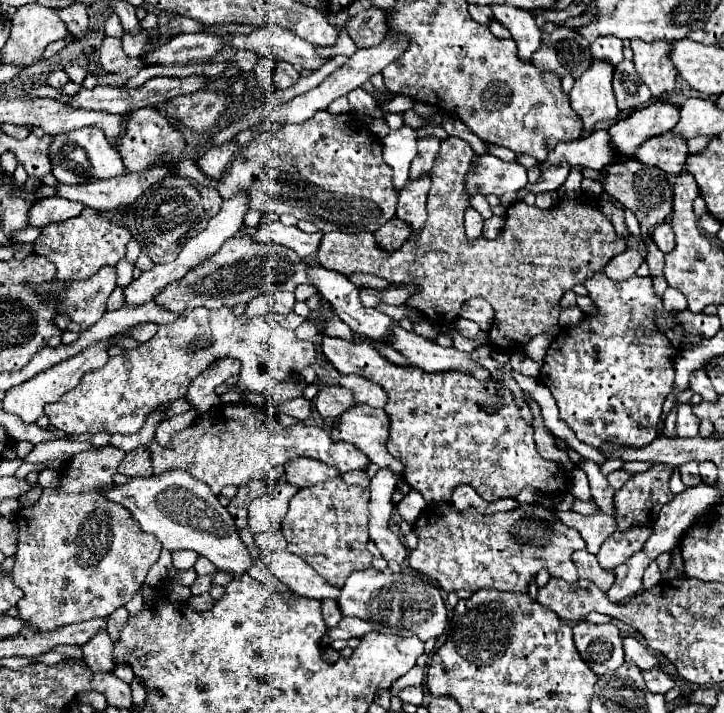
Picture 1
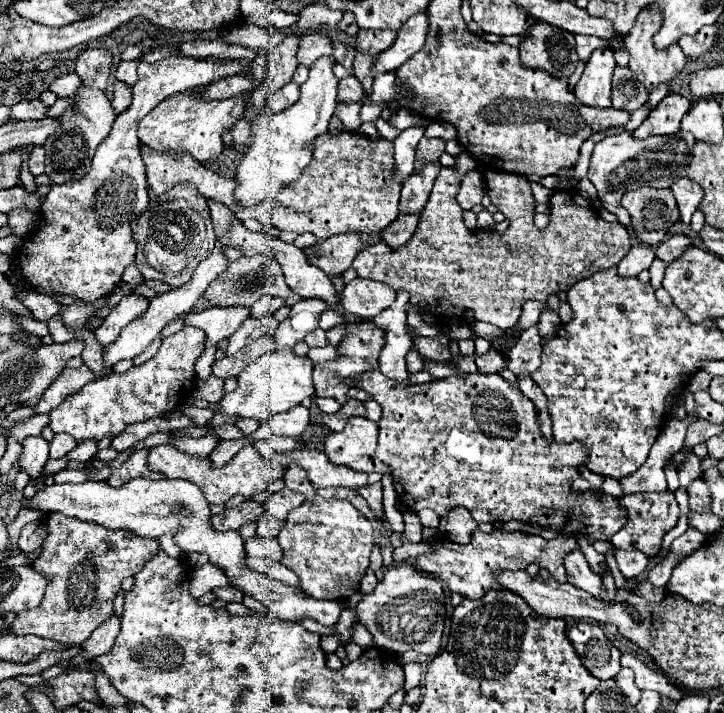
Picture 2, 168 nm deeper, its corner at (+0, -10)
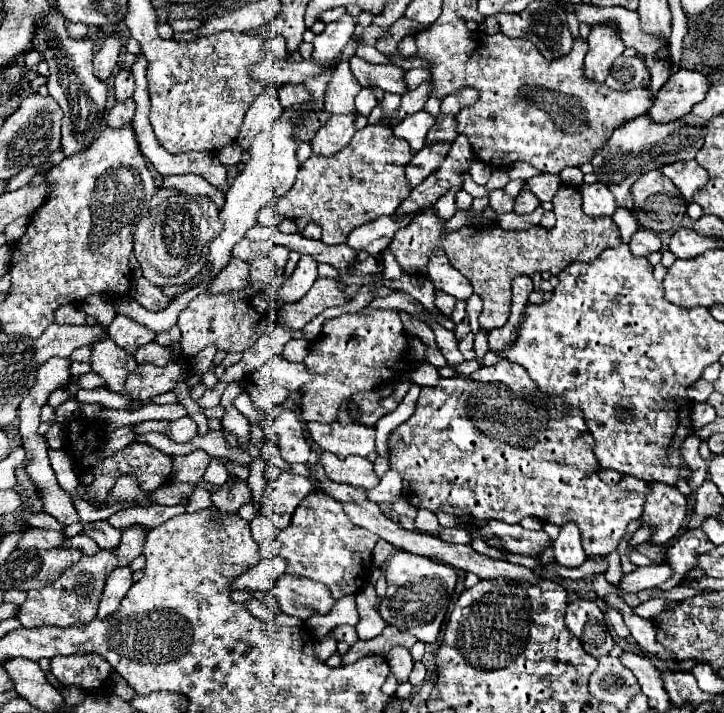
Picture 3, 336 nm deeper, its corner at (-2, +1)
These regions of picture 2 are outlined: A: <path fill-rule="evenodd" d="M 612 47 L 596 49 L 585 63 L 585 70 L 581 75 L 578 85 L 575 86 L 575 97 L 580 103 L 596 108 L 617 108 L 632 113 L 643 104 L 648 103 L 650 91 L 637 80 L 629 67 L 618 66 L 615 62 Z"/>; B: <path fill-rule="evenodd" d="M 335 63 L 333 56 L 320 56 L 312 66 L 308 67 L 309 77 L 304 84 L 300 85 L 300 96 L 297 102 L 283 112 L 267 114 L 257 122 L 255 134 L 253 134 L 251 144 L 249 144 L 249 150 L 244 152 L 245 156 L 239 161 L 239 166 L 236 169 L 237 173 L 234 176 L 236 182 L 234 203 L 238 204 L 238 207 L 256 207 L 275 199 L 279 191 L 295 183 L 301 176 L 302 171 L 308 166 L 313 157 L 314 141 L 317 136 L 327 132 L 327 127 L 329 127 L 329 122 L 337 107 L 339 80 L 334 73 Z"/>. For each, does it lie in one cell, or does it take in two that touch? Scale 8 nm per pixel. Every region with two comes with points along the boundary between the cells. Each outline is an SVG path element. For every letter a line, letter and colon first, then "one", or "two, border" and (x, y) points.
A: two, border (617, 65), (613, 70), (610, 83), (609, 99), (612, 106)
B: one

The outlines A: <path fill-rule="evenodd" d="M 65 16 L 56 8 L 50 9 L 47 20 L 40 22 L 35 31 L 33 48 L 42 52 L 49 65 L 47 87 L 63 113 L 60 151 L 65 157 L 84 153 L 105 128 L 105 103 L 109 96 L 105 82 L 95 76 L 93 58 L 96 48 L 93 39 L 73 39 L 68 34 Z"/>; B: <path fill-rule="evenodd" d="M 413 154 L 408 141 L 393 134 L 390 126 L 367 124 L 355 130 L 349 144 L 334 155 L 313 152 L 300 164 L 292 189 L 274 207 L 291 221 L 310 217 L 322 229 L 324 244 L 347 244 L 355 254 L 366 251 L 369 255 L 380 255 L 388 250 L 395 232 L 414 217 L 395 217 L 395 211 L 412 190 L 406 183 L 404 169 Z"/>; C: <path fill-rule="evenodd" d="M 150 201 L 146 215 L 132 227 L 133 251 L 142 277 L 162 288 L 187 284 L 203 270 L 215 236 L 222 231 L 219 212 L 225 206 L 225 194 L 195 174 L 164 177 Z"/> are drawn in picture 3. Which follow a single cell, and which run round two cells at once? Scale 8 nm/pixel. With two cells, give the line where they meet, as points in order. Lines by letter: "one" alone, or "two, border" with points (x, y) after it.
A: one
B: two, border (394, 214), (379, 216), (353, 228), (346, 236), (344, 243)
C: two, border (159, 187), (174, 187), (186, 195), (205, 195), (219, 210)

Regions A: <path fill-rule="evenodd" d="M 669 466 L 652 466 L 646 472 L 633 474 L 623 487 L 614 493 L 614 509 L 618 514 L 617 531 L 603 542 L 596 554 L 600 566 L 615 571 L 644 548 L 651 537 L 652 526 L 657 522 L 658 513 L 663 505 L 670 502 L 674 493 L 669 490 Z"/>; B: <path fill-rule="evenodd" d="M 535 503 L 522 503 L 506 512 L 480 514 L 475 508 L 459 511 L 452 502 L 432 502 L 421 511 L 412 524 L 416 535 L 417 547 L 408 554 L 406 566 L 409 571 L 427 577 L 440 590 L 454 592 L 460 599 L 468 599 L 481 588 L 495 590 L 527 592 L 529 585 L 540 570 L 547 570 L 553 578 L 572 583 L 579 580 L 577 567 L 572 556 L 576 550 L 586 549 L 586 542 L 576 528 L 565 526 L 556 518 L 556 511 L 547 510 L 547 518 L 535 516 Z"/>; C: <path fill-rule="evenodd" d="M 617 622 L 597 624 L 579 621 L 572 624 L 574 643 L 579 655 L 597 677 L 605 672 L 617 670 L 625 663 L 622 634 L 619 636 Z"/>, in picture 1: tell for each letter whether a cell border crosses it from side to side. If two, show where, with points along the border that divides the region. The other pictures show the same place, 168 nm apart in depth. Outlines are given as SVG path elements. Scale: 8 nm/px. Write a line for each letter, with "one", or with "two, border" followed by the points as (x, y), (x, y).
A: two, border (651, 527), (644, 524), (634, 524), (626, 529), (618, 530)
B: one
C: one

